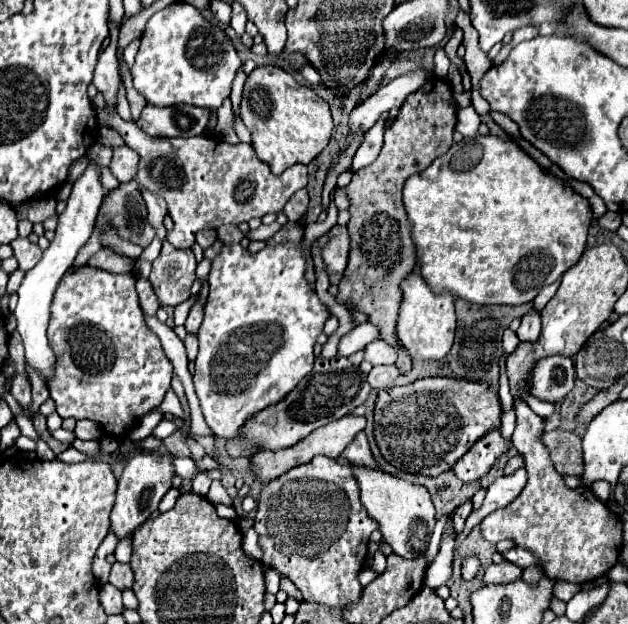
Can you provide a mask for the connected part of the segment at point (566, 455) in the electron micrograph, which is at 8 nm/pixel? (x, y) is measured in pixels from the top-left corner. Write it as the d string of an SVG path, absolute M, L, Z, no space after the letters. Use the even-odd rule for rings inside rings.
M551 430L543 434L543 442L551 452L553 466L559 474L581 474L581 434L575 430Z

